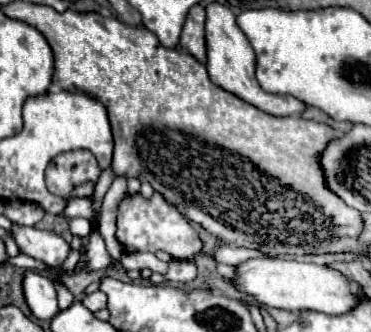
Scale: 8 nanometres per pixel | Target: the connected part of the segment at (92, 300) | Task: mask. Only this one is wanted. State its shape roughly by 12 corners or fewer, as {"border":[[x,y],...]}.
{"border":[[103,291],[85,295],[83,305],[89,311],[99,311],[107,305]]}

